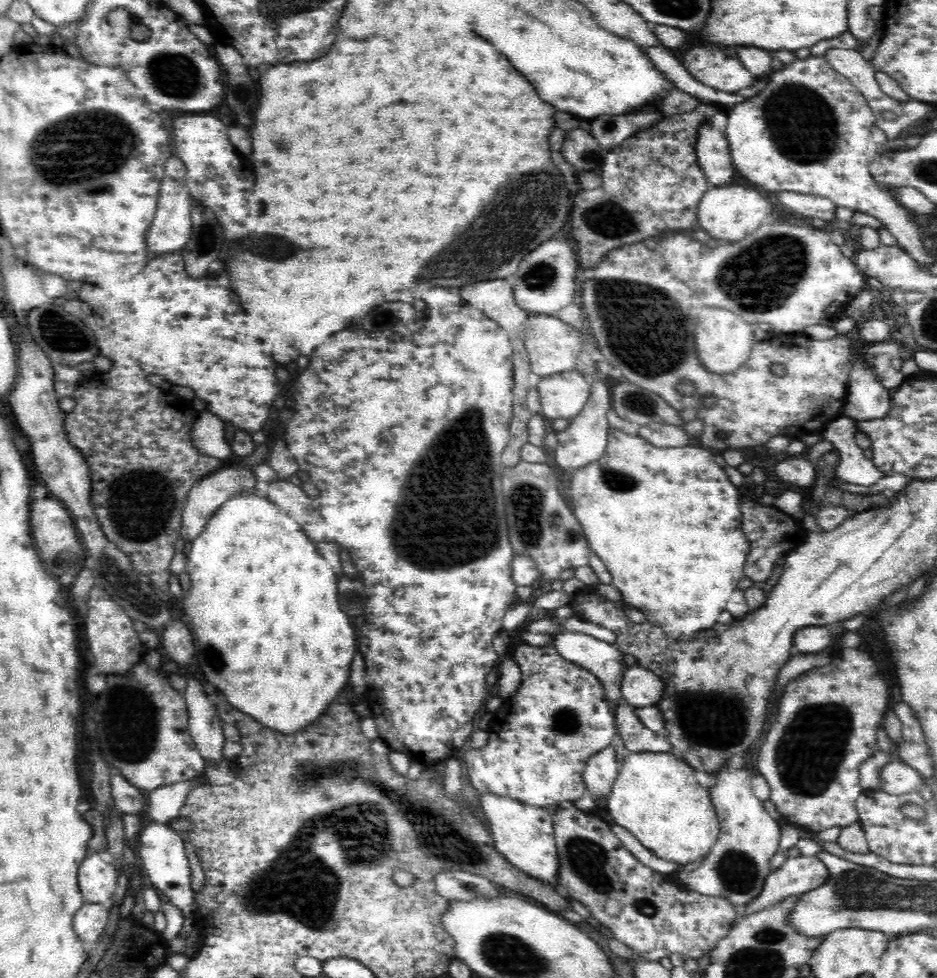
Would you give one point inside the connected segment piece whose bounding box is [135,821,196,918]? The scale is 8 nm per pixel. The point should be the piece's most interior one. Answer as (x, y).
(162, 852)

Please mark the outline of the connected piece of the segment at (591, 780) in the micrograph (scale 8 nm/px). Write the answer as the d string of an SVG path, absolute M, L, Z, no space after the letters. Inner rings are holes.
M610 744L588 759L582 779L594 800L598 797L608 800L618 773L619 763L616 760L616 750L613 744Z

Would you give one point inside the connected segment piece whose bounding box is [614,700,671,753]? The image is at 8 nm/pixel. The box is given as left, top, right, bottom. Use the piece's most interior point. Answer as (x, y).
(636, 737)

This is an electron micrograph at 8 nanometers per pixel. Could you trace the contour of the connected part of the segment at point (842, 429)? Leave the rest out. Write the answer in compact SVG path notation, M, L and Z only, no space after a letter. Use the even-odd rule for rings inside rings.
M843 416L838 417L822 432L822 440L833 443L840 458L835 466L835 475L846 483L871 486L884 478L885 474L878 470L873 460L864 457L864 452L856 444L856 432L850 421Z

